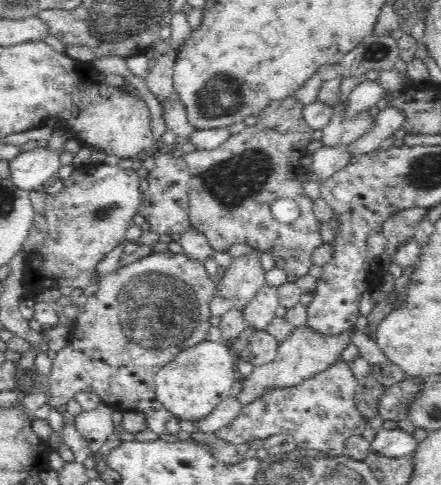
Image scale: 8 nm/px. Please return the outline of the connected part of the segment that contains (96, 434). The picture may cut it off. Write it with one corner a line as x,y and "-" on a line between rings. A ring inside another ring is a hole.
101,404
98,408
89,412
82,411
80,414
73,416
73,420
78,432
84,436
91,448
91,456
97,465
102,458
100,449
104,446
104,442
108,438
112,438
118,426
114,425
112,414
114,410
105,404

